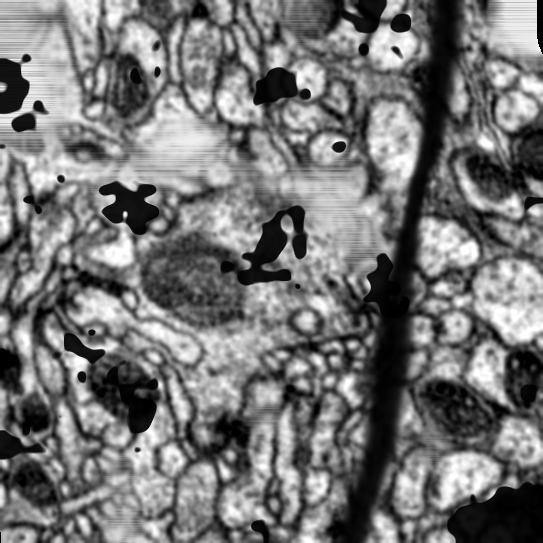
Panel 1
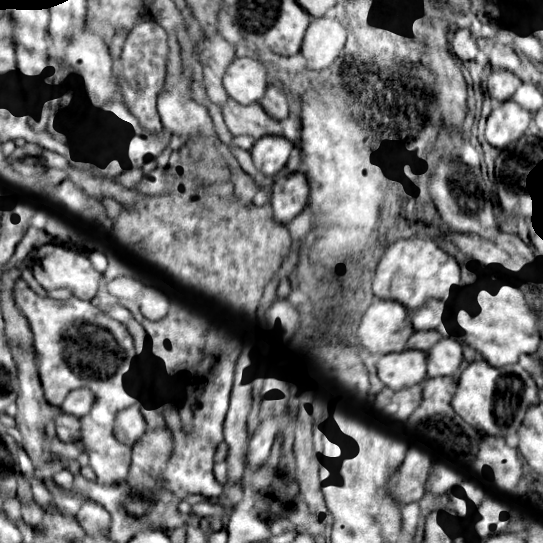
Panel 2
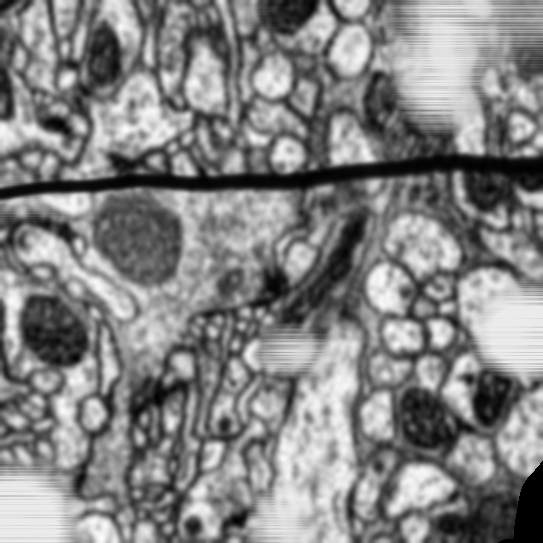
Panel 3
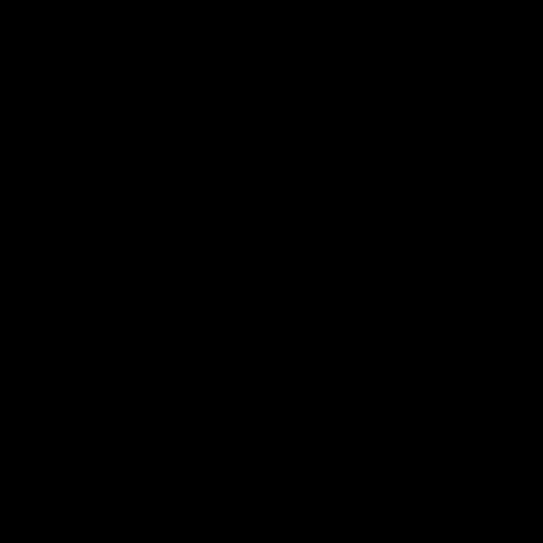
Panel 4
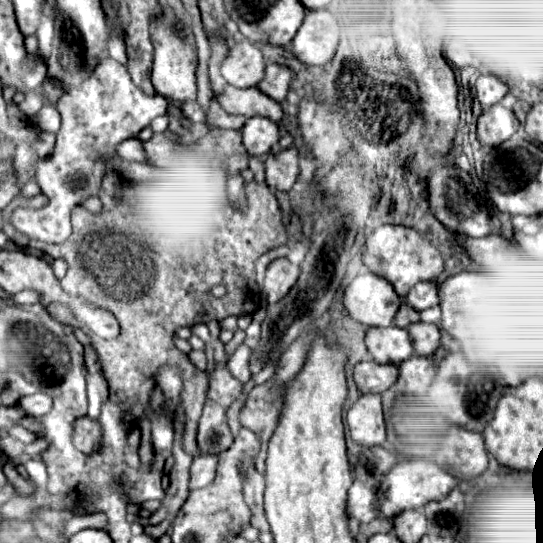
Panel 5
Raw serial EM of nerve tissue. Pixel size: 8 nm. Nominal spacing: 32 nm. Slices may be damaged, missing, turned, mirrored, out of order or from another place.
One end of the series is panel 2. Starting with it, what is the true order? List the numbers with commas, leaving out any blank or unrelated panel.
2, 1, 3, 5

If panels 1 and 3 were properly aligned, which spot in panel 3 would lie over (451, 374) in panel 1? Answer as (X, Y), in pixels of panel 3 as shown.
(429, 385)

